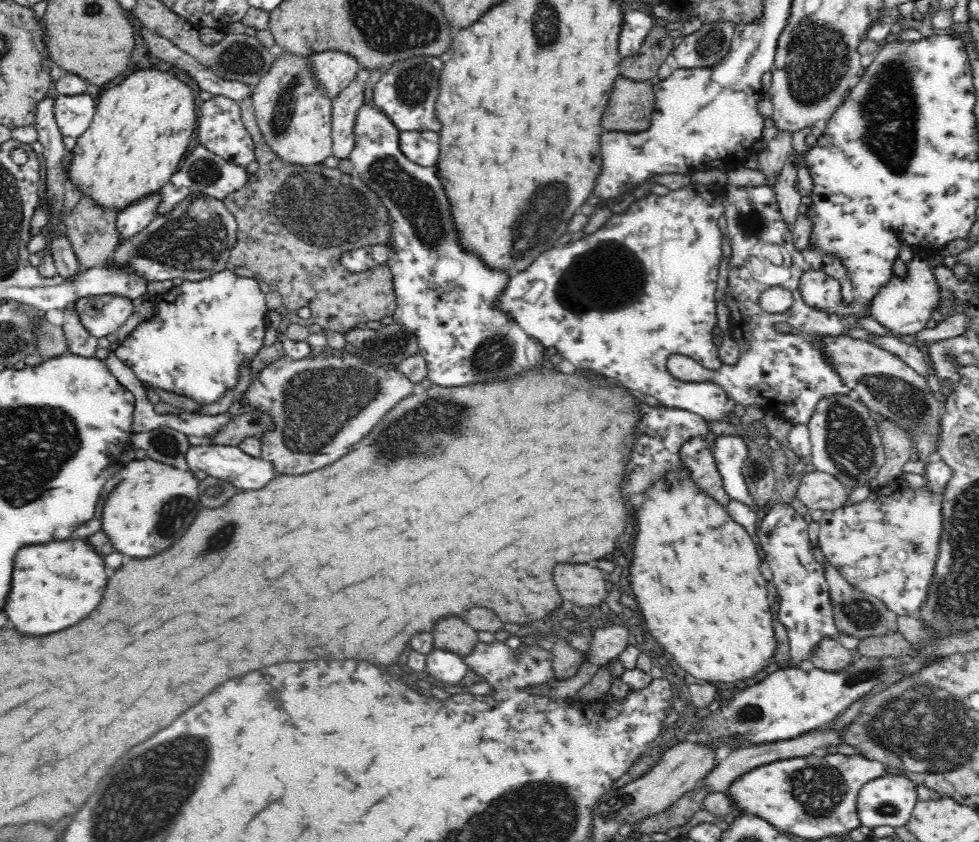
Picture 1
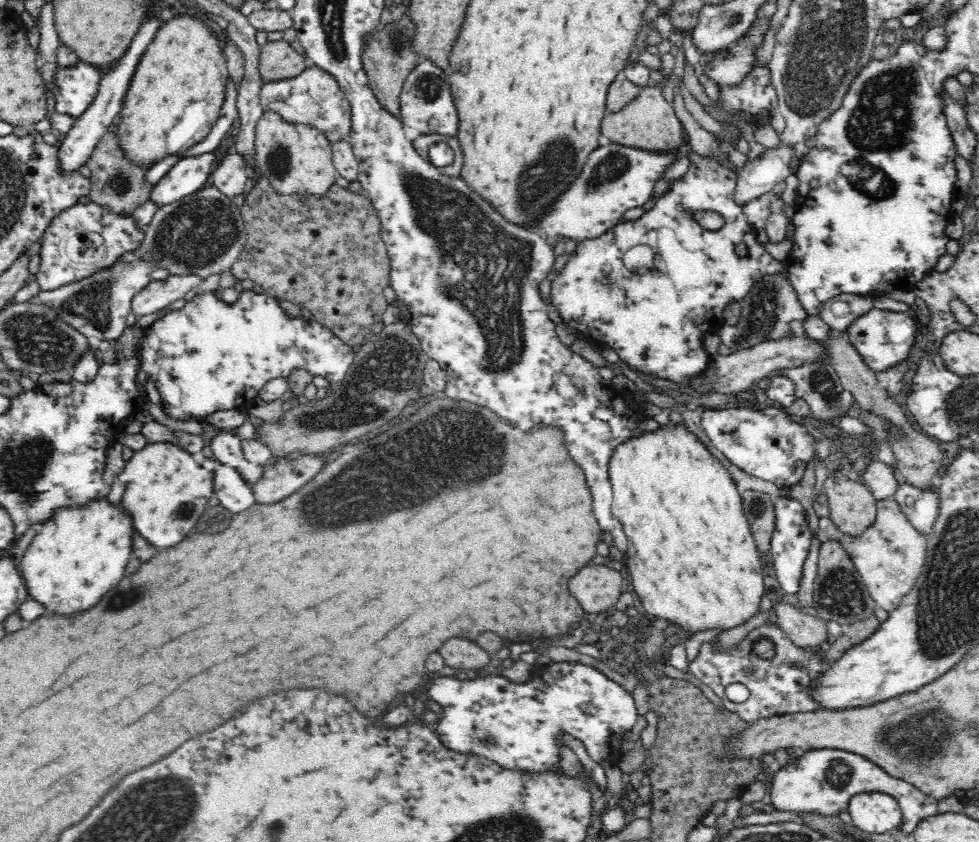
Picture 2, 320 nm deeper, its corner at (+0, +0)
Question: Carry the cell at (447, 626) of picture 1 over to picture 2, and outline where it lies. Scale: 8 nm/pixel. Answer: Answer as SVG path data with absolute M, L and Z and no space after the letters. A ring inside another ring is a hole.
M448 638L448 640L442 644L442 648L440 648L438 652L442 654L445 665L460 670L485 670L492 657L488 654L488 651L484 650L477 642L466 640L466 638Z

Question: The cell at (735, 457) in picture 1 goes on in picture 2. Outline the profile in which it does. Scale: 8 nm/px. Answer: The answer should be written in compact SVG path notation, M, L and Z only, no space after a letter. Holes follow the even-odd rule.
M760 404L757 408L706 409L701 418L713 446L742 471L779 487L790 488L804 480L806 465L814 455L814 438L784 408Z

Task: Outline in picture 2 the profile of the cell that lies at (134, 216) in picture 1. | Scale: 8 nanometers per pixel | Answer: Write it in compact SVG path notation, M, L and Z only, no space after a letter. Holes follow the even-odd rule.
M218 152L203 153L178 160L156 184L152 184L148 200L154 206L166 206L204 188Z

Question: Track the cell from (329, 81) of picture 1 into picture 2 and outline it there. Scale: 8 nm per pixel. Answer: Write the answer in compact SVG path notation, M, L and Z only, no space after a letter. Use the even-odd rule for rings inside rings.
M306 62L306 68L293 77L272 79L262 83L258 102L263 111L276 111L290 122L312 123L314 127L326 133L330 142L338 139L347 140L351 125L350 103L346 100L334 75L316 64Z

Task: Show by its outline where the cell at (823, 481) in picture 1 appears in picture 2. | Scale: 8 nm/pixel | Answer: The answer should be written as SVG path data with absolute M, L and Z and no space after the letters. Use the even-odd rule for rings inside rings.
M830 475L824 480L823 491L828 500L829 517L845 534L858 536L874 524L877 500L862 482Z

